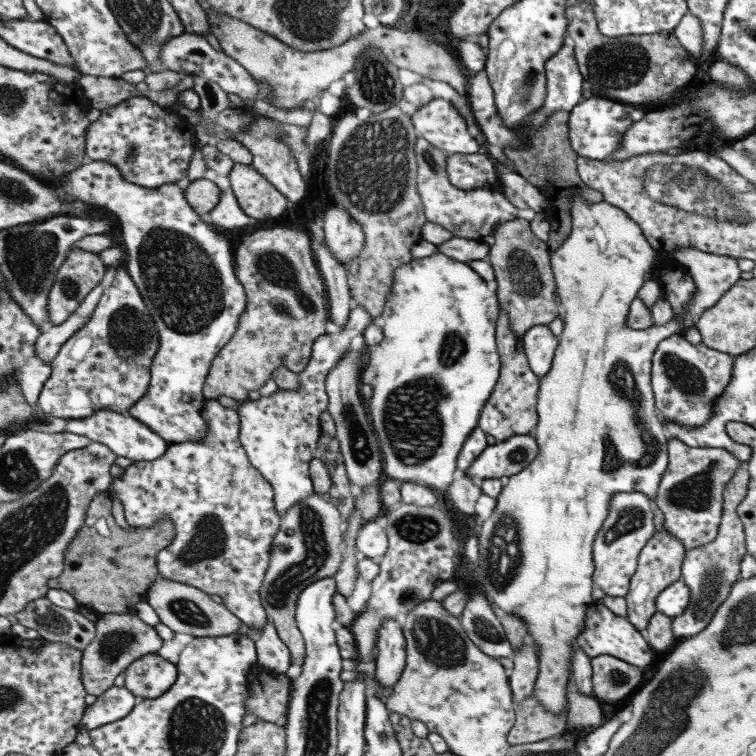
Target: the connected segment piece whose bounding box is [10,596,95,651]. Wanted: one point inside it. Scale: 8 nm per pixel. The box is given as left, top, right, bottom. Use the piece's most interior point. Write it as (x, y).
(55, 624)

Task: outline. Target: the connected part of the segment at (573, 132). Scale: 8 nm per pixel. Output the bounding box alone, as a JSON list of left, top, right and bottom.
[568,96,632,161]

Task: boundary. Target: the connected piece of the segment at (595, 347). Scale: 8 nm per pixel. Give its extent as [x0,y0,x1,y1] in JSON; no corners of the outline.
[455,198,681,735]

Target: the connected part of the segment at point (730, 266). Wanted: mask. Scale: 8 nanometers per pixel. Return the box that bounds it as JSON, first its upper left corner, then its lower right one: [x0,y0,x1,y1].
[682,248,740,320]

